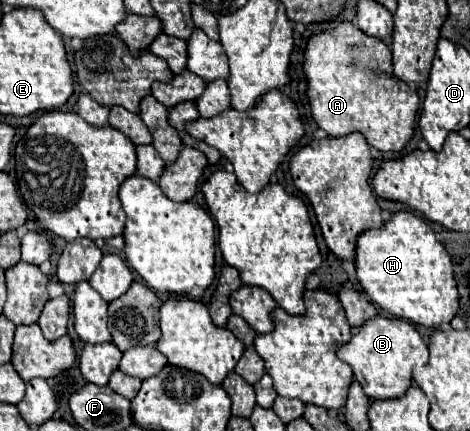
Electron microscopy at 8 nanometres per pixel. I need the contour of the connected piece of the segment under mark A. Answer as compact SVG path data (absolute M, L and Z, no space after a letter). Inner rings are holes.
M334 22L330 30L312 34L308 38L302 72L308 84L306 96L310 102L312 118L330 136L346 136L350 132L362 132L368 144L382 152L398 152L412 138L416 114L420 108L420 98L406 82L394 78L392 52L384 42L380 42L380 38L372 38L360 32L360 28L356 28L352 22Z

